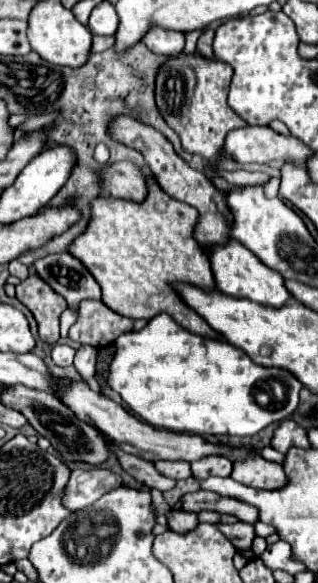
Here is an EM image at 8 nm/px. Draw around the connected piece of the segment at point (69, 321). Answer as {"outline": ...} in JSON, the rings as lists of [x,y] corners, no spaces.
{"outline":[[[69,307],[67,311],[61,315],[61,337],[63,337],[63,339],[67,337],[67,331],[69,331],[69,327],[77,321],[77,317],[79,317],[79,309],[77,309],[77,307]]]}

